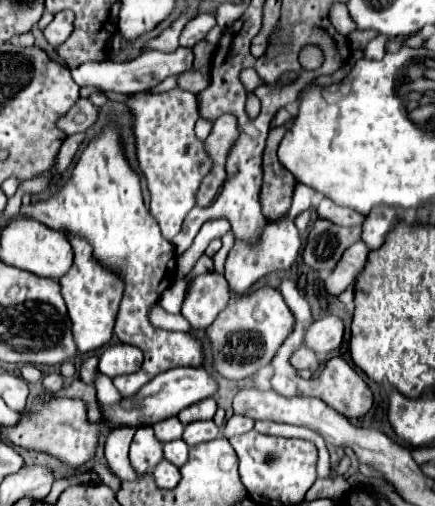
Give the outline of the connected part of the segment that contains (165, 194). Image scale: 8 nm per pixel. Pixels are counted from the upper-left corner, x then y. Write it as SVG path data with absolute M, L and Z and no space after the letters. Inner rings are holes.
M173 88L163 94L135 94L127 106L135 116L137 158L151 194L151 216L159 222L163 236L171 241L180 232L187 212L195 206L195 190L211 168L203 142L193 132L199 118L199 104L195 94Z

